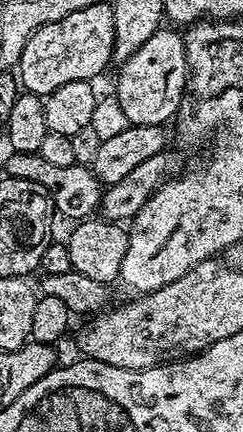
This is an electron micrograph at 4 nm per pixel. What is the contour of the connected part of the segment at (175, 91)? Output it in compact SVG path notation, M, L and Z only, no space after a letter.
M159 29L123 61L118 70L118 88L116 94L120 101L120 109L124 109L124 117L128 117L130 126L158 126L168 124L170 118L178 111L178 106L183 106L184 96L188 91L188 72L186 69L186 43L181 34L174 31Z

